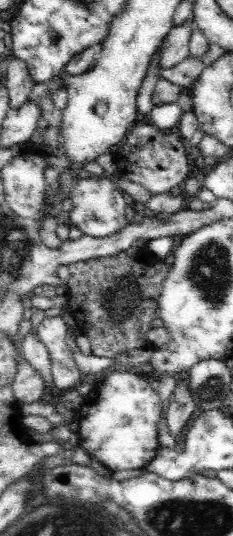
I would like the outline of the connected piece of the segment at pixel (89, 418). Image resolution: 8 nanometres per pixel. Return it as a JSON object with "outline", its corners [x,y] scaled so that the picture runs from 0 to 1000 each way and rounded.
{"outline":[[[472,690],[361,741],[335,767],[335,832],[481,881],[627,873],[687,834],[674,799],[687,774],[682,735],[644,722],[618,692]]]}

